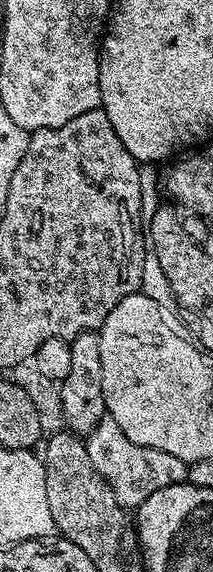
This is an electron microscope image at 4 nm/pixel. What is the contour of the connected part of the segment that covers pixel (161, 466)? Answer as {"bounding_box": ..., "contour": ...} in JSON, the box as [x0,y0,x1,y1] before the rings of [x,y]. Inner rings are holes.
{"bounding_box":[85,417,188,509],"contour":[[[104,417],[97,425],[97,429],[89,436],[85,442],[89,453],[89,458],[93,461],[93,466],[101,477],[113,489],[117,501],[128,509],[138,509],[157,489],[165,489],[169,485],[187,482],[188,464],[173,457],[173,453],[161,453],[161,449],[153,449],[145,445],[137,445],[137,441],[129,441],[125,433],[121,433],[121,425],[109,417]]]}

